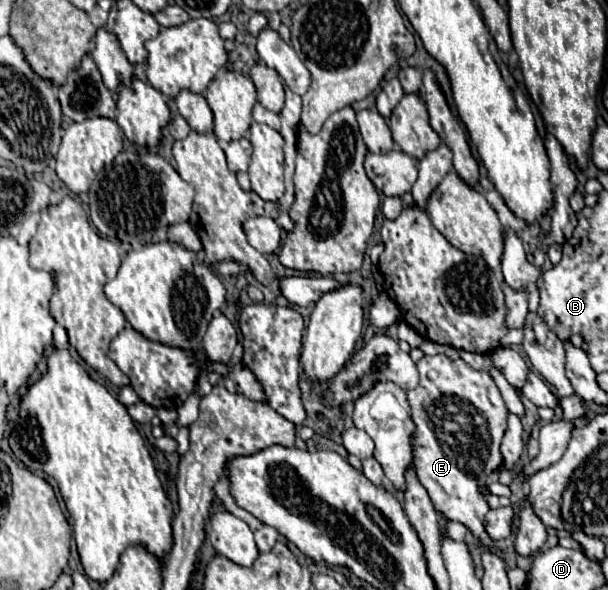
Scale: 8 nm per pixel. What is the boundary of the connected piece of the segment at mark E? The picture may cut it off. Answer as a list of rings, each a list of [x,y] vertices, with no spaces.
[[[444,355],[424,357],[417,364],[420,375],[418,387],[406,391],[410,409],[412,409],[412,421],[416,425],[412,433],[412,447],[414,447],[414,469],[418,473],[420,483],[426,487],[434,507],[438,513],[448,517],[450,521],[464,523],[474,537],[484,545],[484,549],[492,547],[492,539],[484,531],[484,515],[488,513],[488,503],[480,495],[480,487],[484,487],[486,475],[496,471],[502,465],[502,453],[500,443],[506,433],[506,405],[502,401],[502,395],[492,381],[492,377],[486,371],[476,371],[466,361],[456,359],[450,361]]]

